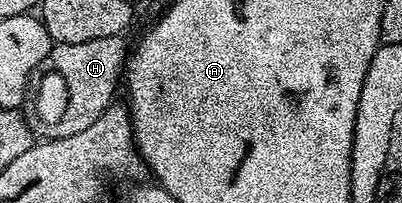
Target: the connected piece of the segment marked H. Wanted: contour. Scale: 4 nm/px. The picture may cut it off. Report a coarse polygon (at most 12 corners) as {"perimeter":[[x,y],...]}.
{"perimeter":[[123,35],[55,43],[41,84],[45,137],[82,132],[113,105]]}

